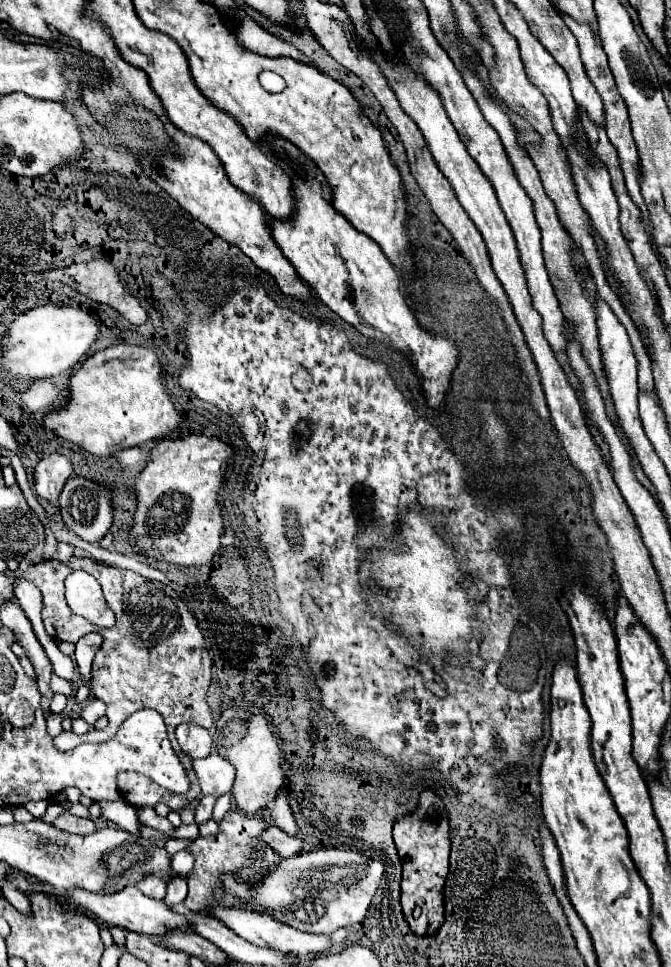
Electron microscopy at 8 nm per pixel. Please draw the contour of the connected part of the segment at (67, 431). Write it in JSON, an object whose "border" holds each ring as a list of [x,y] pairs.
{"border":[[[115,345],[93,353],[71,375],[69,389],[69,405],[49,413],[43,425],[93,455],[113,455],[121,449],[177,433],[181,427],[181,415],[161,383],[157,353],[149,347]]]}

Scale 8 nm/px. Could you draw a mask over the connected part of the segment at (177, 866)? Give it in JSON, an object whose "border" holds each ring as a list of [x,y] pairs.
{"border":[[[179,851],[173,859],[171,859],[171,869],[179,875],[189,875],[189,871],[193,869],[193,855],[187,851]]]}

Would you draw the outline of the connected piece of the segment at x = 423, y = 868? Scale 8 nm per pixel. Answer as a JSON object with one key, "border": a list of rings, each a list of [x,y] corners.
{"border":[[[425,789],[419,797],[417,809],[409,815],[403,815],[393,825],[393,839],[397,845],[397,853],[403,865],[401,879],[401,907],[409,927],[415,935],[435,933],[437,925],[443,923],[443,885],[449,873],[449,851],[451,851],[451,835],[449,835],[449,817],[441,813],[437,821],[429,819],[431,805],[443,805],[441,797],[433,789]]]}

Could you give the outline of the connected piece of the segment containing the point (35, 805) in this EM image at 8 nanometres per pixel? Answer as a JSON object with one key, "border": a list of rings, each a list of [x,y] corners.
{"border":[[[29,801],[29,803],[25,805],[25,809],[27,809],[35,819],[41,819],[41,817],[45,815],[47,807],[49,807],[49,801]]]}

